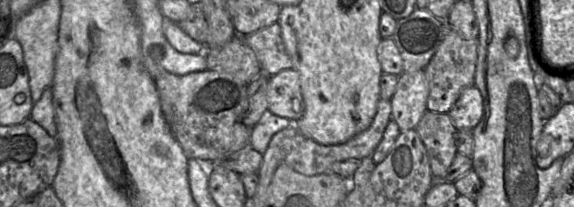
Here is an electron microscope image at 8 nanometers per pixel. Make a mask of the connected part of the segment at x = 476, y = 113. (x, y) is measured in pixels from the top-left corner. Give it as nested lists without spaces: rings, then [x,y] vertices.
[[[475,85],[464,88],[448,112],[457,130],[472,130],[483,117],[483,100]]]

